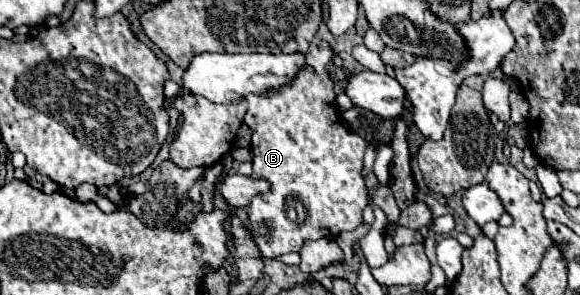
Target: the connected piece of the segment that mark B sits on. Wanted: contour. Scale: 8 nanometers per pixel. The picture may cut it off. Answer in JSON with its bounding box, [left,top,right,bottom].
[245,41,369,257]

